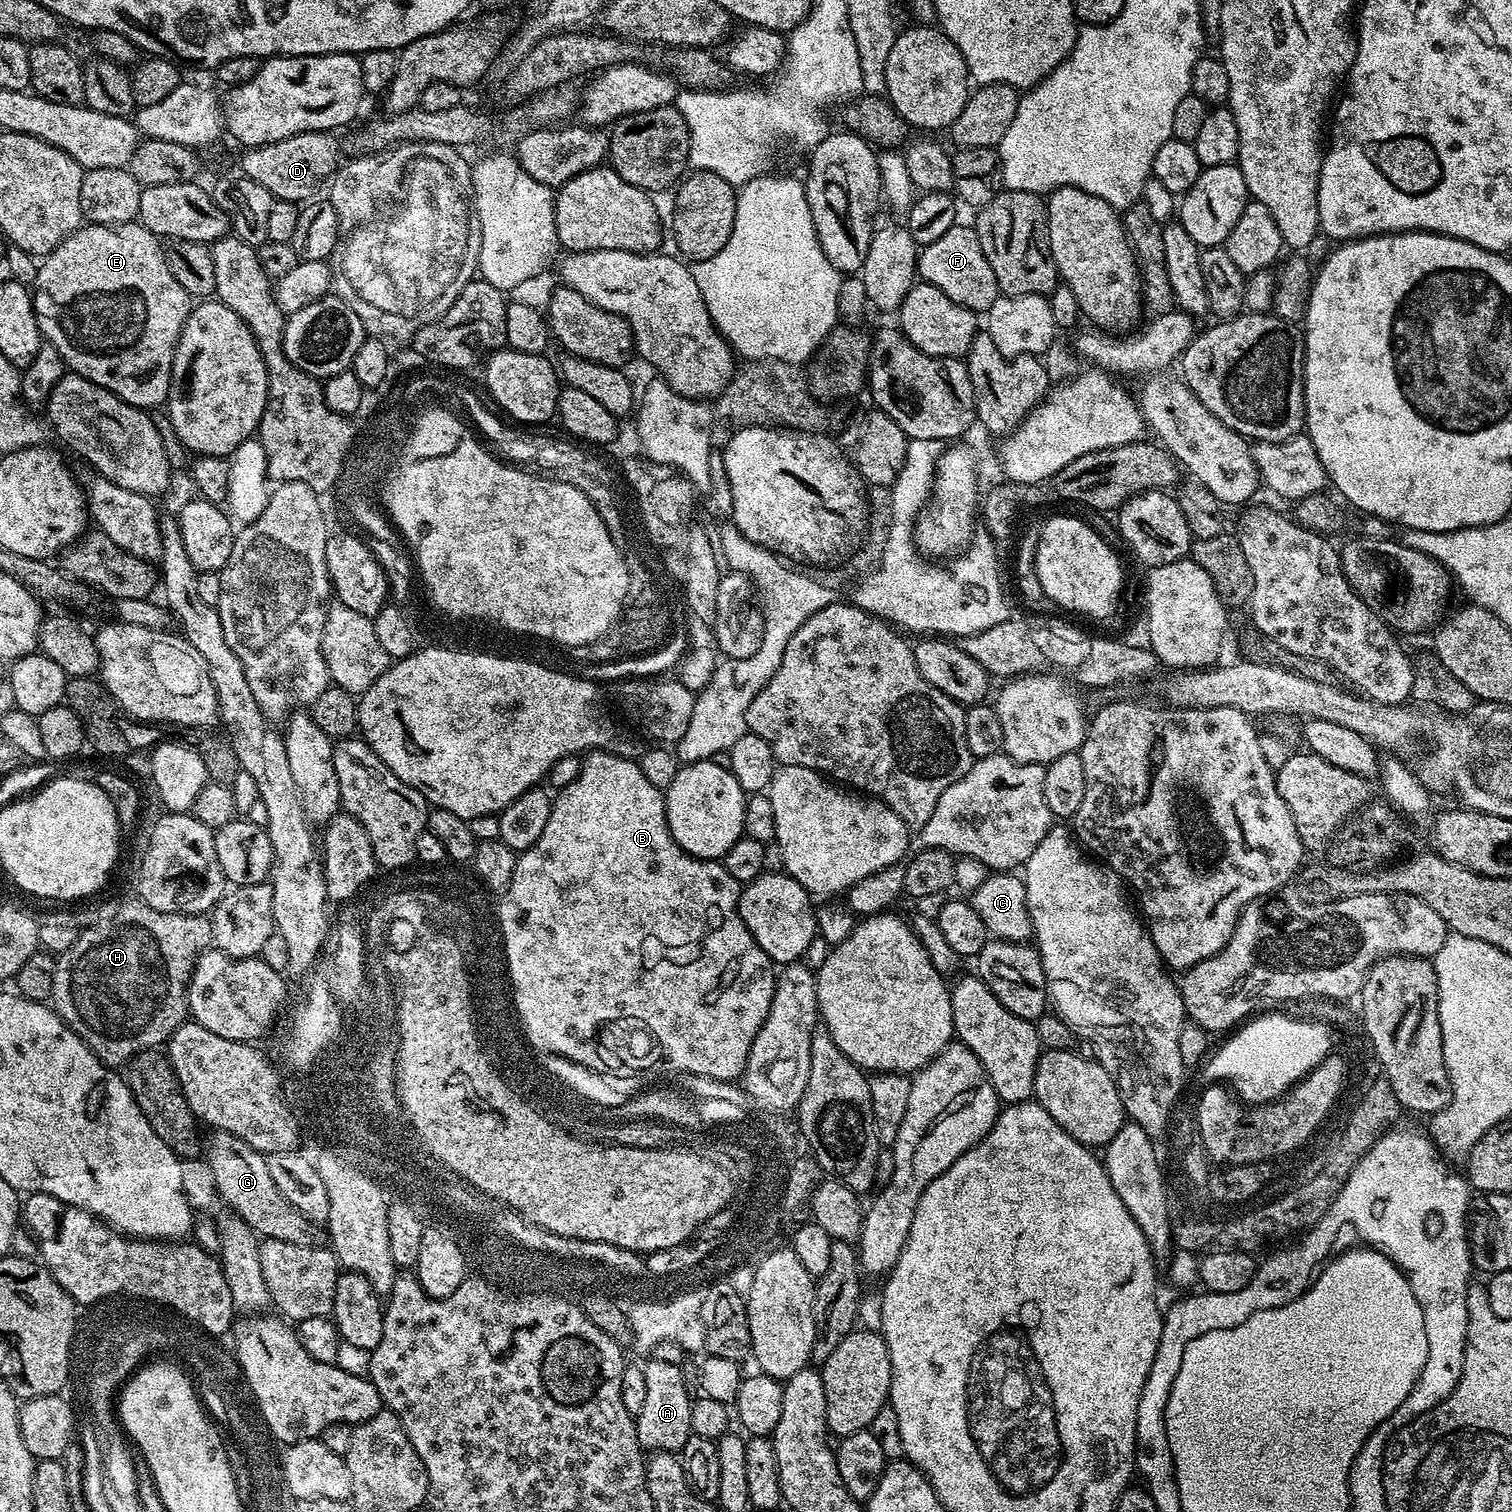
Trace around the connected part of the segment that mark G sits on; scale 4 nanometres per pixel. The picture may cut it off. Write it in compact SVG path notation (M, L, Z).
M233 1132L211 1133L213 1136L206 1144L206 1168L212 1171L212 1180L220 1191L220 1196L229 1204L231 1211L242 1218L250 1226L257 1237L278 1242L294 1242L294 1246L325 1247L329 1243L329 1233L321 1225L316 1224L306 1214L302 1214L274 1186L274 1178L270 1178L270 1160L267 1155L251 1148L241 1136Z

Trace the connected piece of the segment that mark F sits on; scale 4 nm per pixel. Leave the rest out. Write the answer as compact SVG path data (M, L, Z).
M964 222L950 226L942 238L919 249L916 271L923 283L938 286L946 298L977 314L987 313L988 308L994 306L997 296L1001 295L994 270L990 270L990 262L986 262L986 254L982 254L982 242L978 242L975 227L968 225L967 228Z

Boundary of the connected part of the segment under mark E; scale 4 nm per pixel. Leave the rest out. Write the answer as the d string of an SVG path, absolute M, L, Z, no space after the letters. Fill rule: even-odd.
M139 222L131 224L90 224L83 226L71 232L52 252L39 261L37 270L37 280L31 289L32 305L36 321L40 327L40 335L47 343L52 344L62 354L65 365L75 375L86 378L106 390L110 390L118 398L122 398L127 404L133 404L141 410L153 410L165 403L168 398L168 391L172 385L172 363L174 362L174 350L180 337L182 326L186 322L190 311L190 297L182 286L174 279L174 274L170 274L170 266L166 266L164 257L164 244L161 237L155 236L151 230L144 227Z

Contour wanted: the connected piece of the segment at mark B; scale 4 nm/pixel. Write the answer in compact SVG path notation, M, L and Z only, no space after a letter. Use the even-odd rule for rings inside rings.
M599 750L587 753L583 757L578 778L574 778L574 782L570 782L570 786L561 788L555 793L552 809L550 810L550 822L546 822L546 830L542 830L542 838L538 838L538 842L534 842L534 846L530 846L530 850L519 853L514 878L510 882L508 889L502 894L501 900L504 901L500 904L500 914L498 914L499 928L504 943L504 960L507 964L507 983L510 985L510 1000L523 1013L525 1037L533 1044L535 1051L537 1053L544 1052L543 1054L563 1056L581 1064L583 1067L592 1064L592 1067L596 1069L614 1070L615 1073L627 1072L625 1064L632 1069L636 1062L645 1062L660 1074L685 1072L688 1076L702 1076L701 1078L705 1081L739 1081L744 1075L744 1067L748 1061L750 1046L754 1042L762 1022L766 1022L766 1014L770 1010L770 1002L774 998L776 977L778 975L777 965L772 963L772 959L768 957L766 950L762 950L762 946L758 946L758 942L754 942L746 922L742 922L742 914L740 913L741 891L742 885L734 878L730 878L730 874L724 869L724 865L720 860L699 860L697 856L691 856L689 852L682 850L682 846L678 846L678 842L670 834L670 826L664 809L664 792L647 780L646 774L642 774L640 765L635 759L616 756L613 752Z

